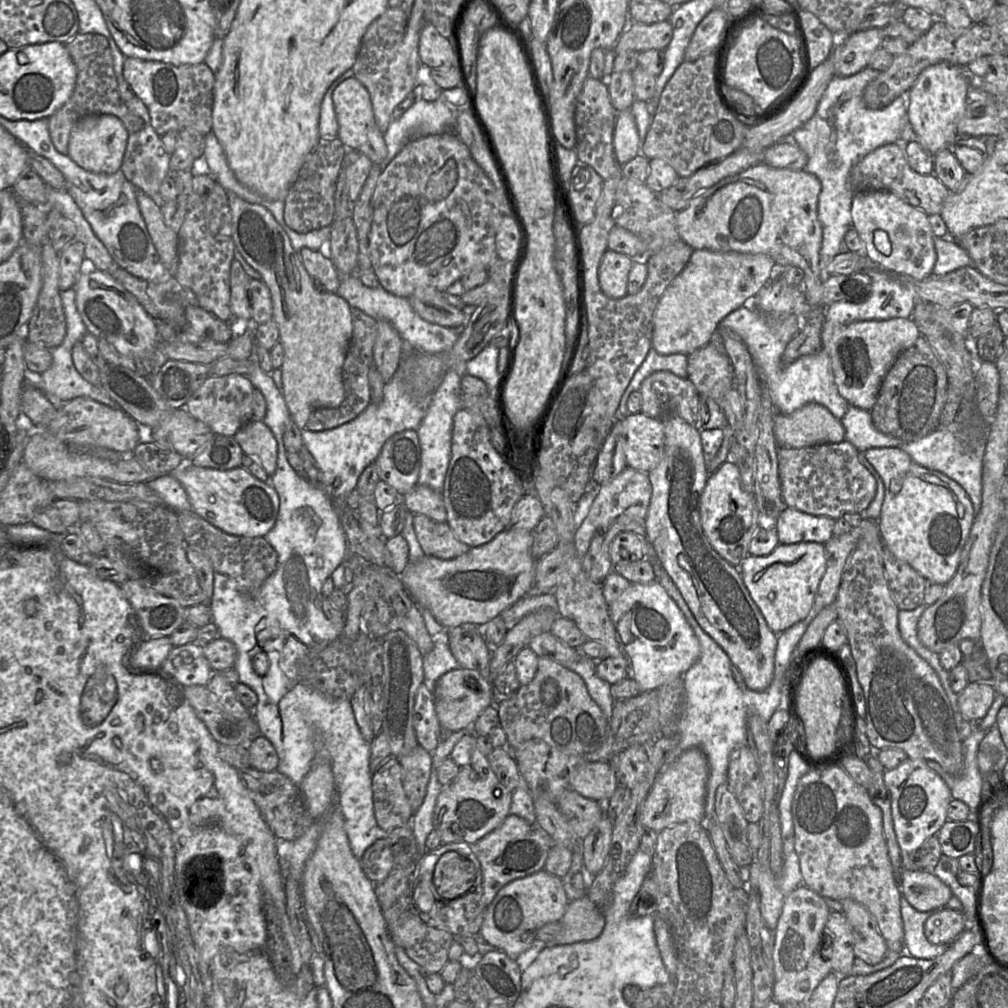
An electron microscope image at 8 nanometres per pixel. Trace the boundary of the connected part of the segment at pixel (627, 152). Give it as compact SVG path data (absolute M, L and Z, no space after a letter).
M630 109L618 112L613 137L615 158L620 166L640 153L640 138Z

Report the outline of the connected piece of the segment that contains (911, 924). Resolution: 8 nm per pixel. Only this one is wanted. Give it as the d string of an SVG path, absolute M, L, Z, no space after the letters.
M900 897L901 917L904 929L905 952L919 959L933 959L941 956L949 944L932 944L924 934L926 920L936 911L920 912L913 908L906 897Z

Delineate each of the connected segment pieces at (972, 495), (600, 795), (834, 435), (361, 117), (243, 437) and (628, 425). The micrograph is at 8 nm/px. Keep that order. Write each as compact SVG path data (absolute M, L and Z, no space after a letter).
M958 416L947 427L938 427L927 436L900 448L918 465L939 471L957 482L967 493L974 511L977 512L982 500L982 458L985 450L985 436L972 440L967 433L966 425L960 424Z
M601 761L579 764L571 772L569 780L570 789L603 804L611 798L618 785L614 766Z
M809 403L791 414L777 413L773 432L778 447L804 448L844 441L840 420L824 406Z
M355 77L342 81L332 94L335 115L338 122L338 138L348 150L365 154L374 164L382 166L387 156L383 133L376 125L369 92Z
M251 420L235 435L244 454L255 457L269 477L277 468L278 444L271 429L263 420Z
M642 412L630 414L622 421L625 429L627 467L648 473L660 462L664 452L664 422Z

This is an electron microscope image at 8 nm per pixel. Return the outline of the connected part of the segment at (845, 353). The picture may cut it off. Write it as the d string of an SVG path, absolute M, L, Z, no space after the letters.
M906 318L855 321L842 327L824 321L822 348L828 353L839 394L850 406L871 410L880 385L901 352L911 347L920 333L914 321Z

